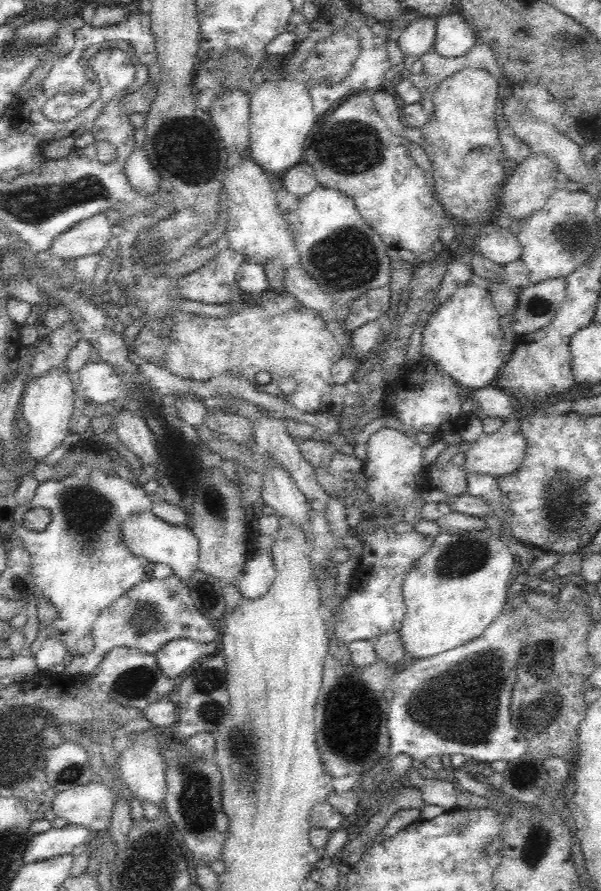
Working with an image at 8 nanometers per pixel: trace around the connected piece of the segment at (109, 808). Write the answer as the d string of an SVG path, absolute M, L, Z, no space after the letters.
M101 782L73 785L68 790L57 792L52 799L52 810L58 818L64 818L68 825L84 826L92 832L106 832L115 805L110 789Z

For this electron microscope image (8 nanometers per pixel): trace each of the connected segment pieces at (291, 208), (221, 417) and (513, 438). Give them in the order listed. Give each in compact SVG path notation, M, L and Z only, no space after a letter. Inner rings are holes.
M273 177L272 181L276 204L280 213L284 215L286 225L290 227L297 256L299 256L298 262L318 283L321 290L333 300L334 310L342 304L352 304L354 300L358 300L362 294L370 289L389 286L393 252L389 249L386 250L388 246L382 242L380 236L370 228L364 218L360 217L352 198L339 190L326 188L320 184L315 186L308 194L293 195L284 188L278 177Z
M219 407L207 408L203 424L214 433L228 435L230 439L240 444L242 441L254 442L252 418L230 412L224 412Z
M513 412L504 419L500 430L481 433L465 452L467 472L503 477L520 468L525 457L526 441L521 431L520 418Z

